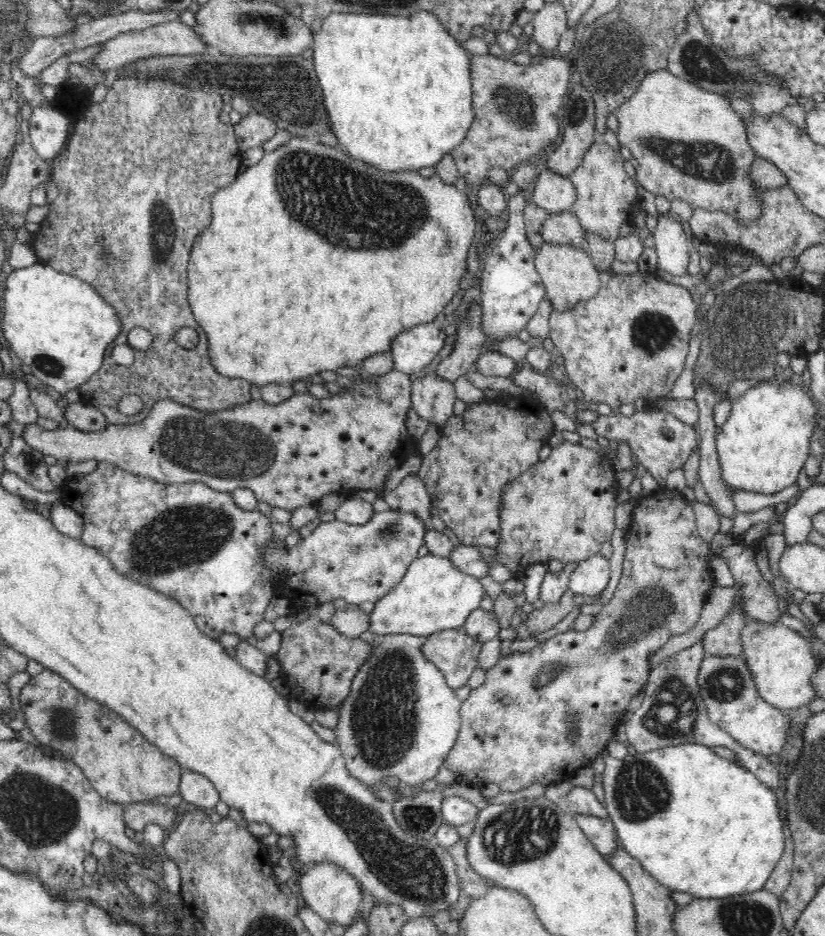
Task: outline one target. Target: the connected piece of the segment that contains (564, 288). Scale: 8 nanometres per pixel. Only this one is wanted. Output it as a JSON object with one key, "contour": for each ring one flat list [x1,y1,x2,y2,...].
{"contour":[[542,243,533,256,533,267,540,275,545,288,545,298,551,302,554,311,568,311,577,302,588,300,600,288,600,271,587,252,580,247,568,244]]}

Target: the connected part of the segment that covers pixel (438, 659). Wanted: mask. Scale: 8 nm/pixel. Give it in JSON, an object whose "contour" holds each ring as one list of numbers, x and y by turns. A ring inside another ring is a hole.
{"contour":[[460,627,428,635,421,645,421,653,456,691,466,685,470,674,478,667,481,647,480,641]]}

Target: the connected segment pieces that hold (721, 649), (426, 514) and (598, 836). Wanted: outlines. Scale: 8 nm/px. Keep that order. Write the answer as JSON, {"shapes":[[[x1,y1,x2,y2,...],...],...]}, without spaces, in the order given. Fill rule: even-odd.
{"shapes":[[[738,599,734,608,720,620,720,624,705,632,701,637,701,647,706,656,741,657,741,628,748,622,740,608]],[[416,472,408,474,394,490,384,493,382,498,392,510,416,515,427,529,430,528,430,508,433,504,424,483,417,478]],[[573,813,573,816,578,821,584,834,605,859,609,860,619,850,621,844,614,823,609,818,603,819,592,815,575,813]]]}

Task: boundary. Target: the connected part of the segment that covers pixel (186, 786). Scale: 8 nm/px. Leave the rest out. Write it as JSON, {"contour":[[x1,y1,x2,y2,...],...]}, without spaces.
{"contour":[[183,769,179,782,180,796,190,804,196,804,199,811,213,811,220,802,220,796,213,784,191,769]]}

